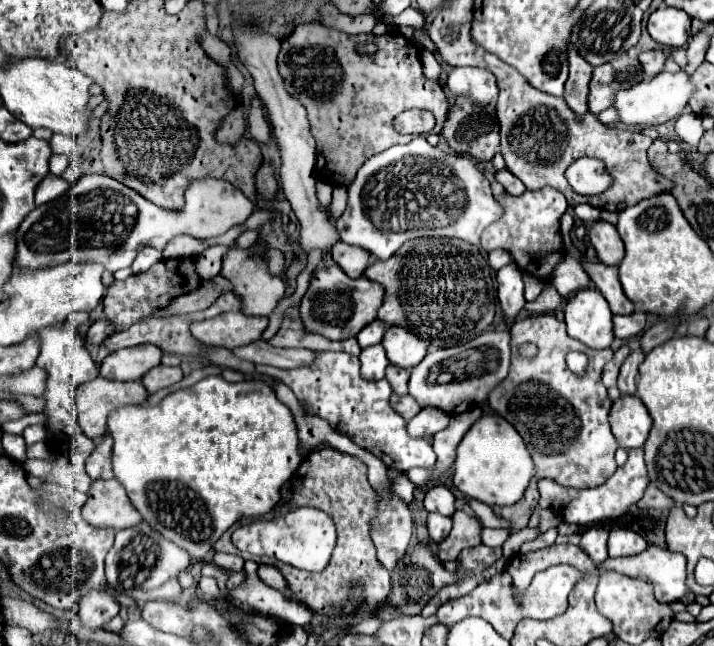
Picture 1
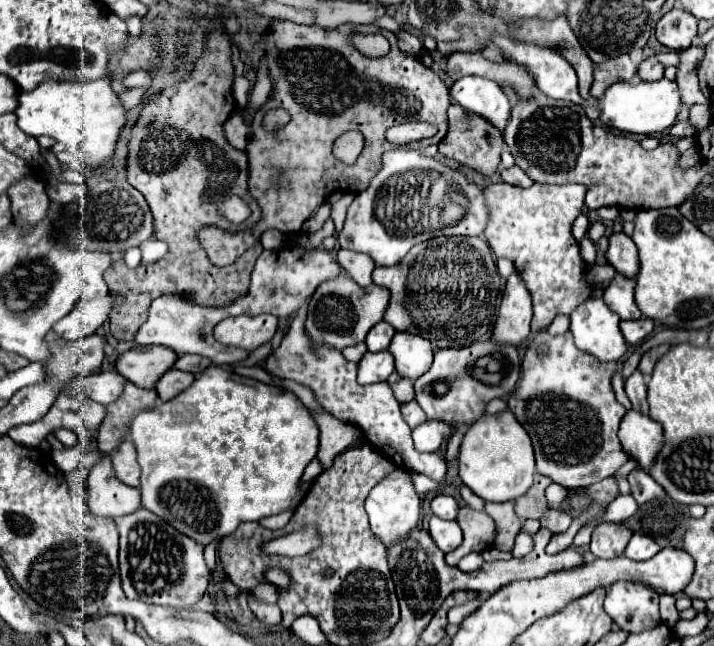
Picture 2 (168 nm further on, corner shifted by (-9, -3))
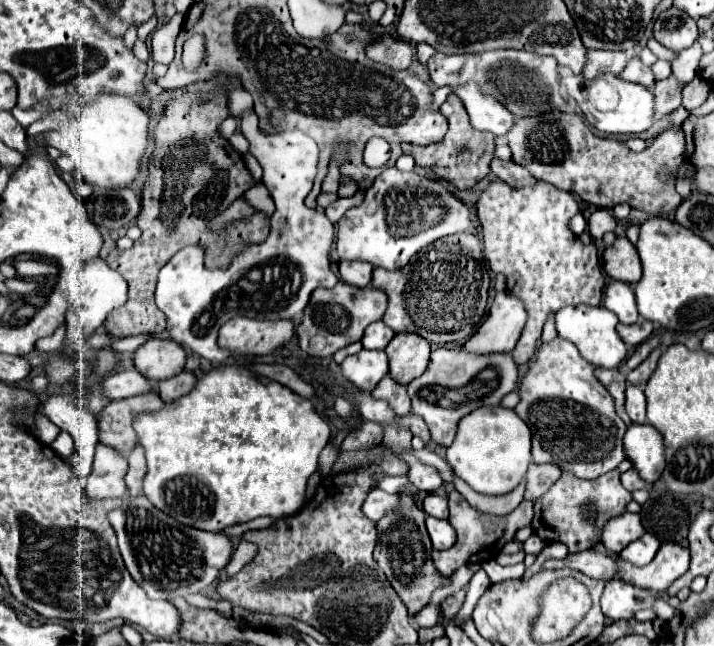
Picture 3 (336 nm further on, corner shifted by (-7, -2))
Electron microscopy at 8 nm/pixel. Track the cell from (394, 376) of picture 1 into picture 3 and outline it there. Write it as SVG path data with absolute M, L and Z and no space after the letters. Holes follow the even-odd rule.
M389 375L381 379L381 383L371 391L371 395L375 395L375 399L387 401L389 407L399 417L405 417L405 415L411 413L411 401L409 401L409 395L407 395L407 387L395 383Z

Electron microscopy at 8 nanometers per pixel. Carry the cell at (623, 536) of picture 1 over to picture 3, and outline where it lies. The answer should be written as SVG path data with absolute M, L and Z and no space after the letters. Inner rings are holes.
M645 533L643 537L639 537L637 541L629 543L621 553L619 557L631 565L647 565L653 561L657 549L659 549L659 539L651 533Z

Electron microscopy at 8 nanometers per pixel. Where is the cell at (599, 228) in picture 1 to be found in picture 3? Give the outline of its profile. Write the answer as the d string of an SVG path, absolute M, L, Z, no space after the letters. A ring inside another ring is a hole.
M619 237L605 249L603 269L611 279L635 285L641 279L641 261L635 245L627 237Z

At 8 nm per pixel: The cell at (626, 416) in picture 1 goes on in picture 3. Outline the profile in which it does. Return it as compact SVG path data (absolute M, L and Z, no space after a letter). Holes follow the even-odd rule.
M631 425L625 433L625 455L637 469L637 473L653 485L665 467L663 439L659 431L651 425Z

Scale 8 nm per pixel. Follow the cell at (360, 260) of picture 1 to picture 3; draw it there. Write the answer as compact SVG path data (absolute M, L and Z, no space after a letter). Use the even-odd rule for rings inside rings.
M341 261L339 263L341 279L353 287L367 287L371 283L371 271L373 271L373 265L365 261Z

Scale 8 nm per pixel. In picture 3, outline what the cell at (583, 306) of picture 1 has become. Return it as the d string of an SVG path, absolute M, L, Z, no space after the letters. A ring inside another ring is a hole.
M575 305L575 307L563 307L557 315L555 315L555 329L559 333L561 339L567 339L571 343L575 343L575 347L579 349L579 353L593 363L595 367L605 367L605 369L615 369L619 367L625 357L627 357L627 347L625 343L619 339L615 327L617 327L617 315L611 313L605 307L589 307L589 305Z

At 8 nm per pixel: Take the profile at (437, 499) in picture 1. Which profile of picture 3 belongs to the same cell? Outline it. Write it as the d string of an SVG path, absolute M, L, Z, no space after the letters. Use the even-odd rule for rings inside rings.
M429 493L423 499L423 509L427 515L437 517L437 519L447 519L449 511L447 511L447 497L439 495L439 493Z

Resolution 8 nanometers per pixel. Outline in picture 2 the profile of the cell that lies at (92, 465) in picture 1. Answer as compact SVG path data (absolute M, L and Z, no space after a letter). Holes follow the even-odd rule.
M125 440L119 444L119 448L109 454L111 456L111 464L113 464L113 470L115 474L119 476L119 480L127 486L137 486L139 484L139 474L141 474L141 468L137 464L137 452L135 452L135 446Z

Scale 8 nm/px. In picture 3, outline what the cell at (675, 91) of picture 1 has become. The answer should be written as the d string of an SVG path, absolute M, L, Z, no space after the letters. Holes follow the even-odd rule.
M567 75L561 79L567 93L577 101L583 117L597 131L607 135L637 135L653 123L653 93L643 85L623 81L615 75L599 75L597 79L585 79L583 75Z

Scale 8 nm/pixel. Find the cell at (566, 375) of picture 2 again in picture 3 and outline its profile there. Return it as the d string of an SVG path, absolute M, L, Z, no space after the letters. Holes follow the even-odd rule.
M557 337L551 343L543 343L537 349L535 359L529 363L529 371L521 381L519 387L521 401L515 407L515 413L527 423L527 427L533 433L531 455L535 463L553 463L563 471L573 471L581 479L597 479L603 473L615 469L625 459L623 435L627 431L627 425L617 417L613 397L599 383L593 371L595 365L585 361L579 355L577 347L561 337Z

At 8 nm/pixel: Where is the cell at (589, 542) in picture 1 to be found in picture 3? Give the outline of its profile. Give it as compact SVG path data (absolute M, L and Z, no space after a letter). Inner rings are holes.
M623 513L619 519L611 519L603 529L603 543L609 551L621 553L631 541L645 533L639 513Z

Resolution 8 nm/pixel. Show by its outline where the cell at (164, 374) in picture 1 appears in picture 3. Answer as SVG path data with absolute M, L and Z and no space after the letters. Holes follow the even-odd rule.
M183 371L175 377L169 377L169 379L163 379L157 383L157 393L159 397L165 401L165 403L173 403L175 399L187 395L197 383L197 377L189 371Z

